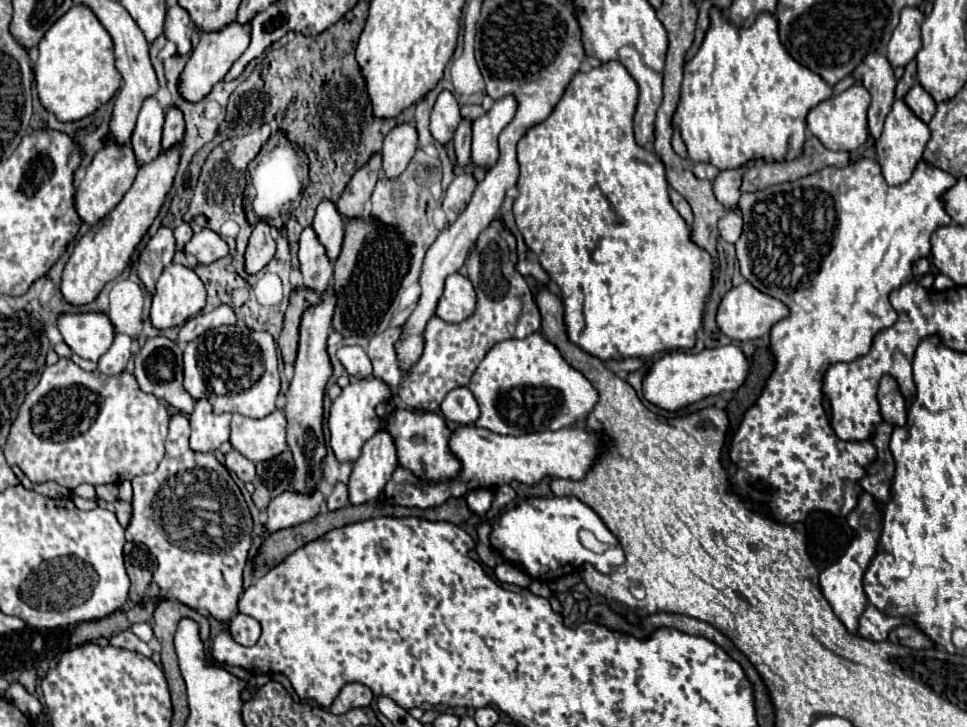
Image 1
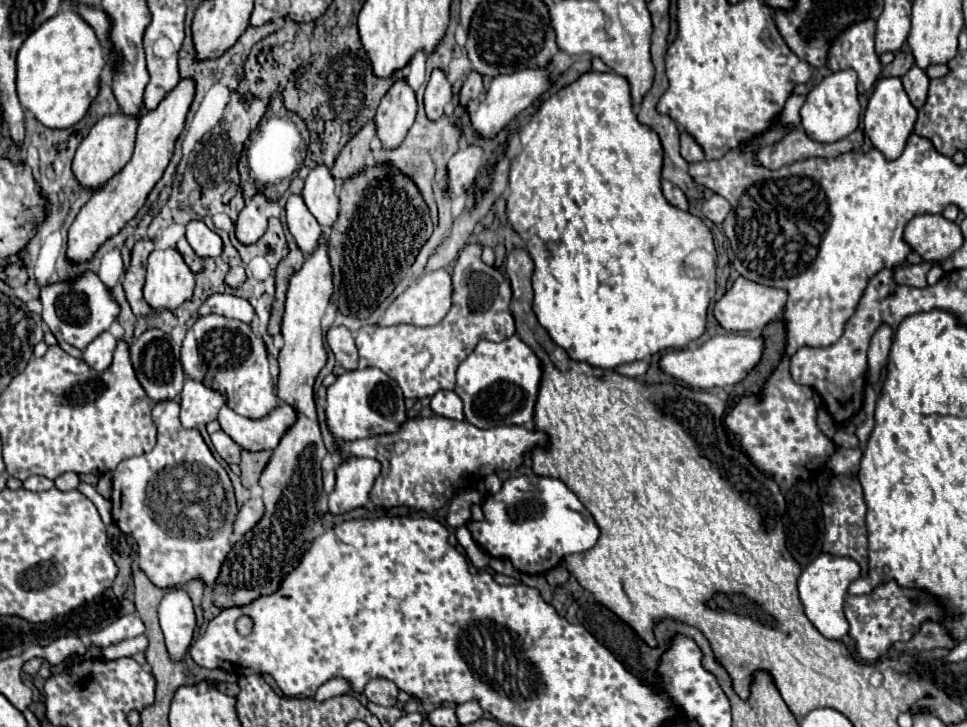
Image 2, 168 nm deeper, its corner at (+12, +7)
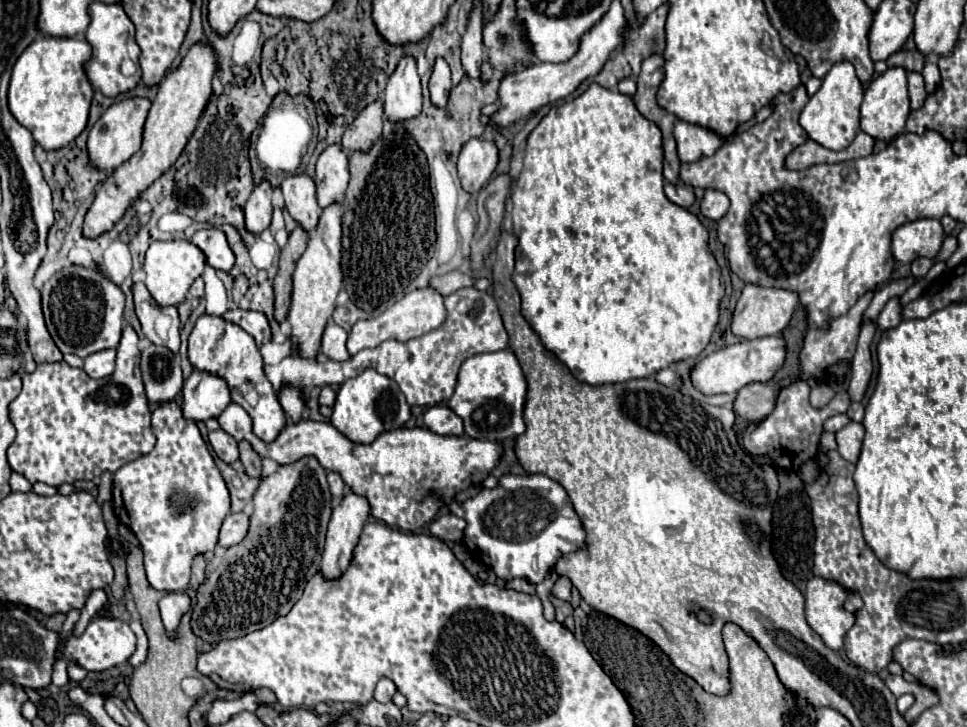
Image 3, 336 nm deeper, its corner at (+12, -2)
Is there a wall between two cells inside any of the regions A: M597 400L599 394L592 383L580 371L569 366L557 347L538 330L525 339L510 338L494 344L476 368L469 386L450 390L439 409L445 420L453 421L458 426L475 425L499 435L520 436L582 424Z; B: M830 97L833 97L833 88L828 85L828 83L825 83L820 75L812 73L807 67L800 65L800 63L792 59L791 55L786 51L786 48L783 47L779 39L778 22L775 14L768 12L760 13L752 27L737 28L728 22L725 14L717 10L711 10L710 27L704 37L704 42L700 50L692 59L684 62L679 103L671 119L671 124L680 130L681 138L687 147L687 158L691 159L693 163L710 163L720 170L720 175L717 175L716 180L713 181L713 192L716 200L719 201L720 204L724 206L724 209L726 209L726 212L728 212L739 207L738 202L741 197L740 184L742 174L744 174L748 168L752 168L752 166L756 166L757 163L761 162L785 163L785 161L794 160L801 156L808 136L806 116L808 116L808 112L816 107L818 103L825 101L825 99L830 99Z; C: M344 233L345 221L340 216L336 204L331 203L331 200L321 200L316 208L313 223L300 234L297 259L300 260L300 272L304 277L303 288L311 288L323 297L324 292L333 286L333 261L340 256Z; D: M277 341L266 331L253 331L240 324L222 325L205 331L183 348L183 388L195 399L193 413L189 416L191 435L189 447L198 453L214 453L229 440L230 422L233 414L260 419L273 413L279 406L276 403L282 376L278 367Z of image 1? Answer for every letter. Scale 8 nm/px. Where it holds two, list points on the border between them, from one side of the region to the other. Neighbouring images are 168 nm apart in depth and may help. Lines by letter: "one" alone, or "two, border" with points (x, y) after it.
A: two, border (469, 386), (468, 388), (480, 409), (480, 414), (474, 424)
B: two, border (757, 162), (748, 161), (743, 166), (720, 172)
C: two, border (311, 225), (318, 241), (326, 252), (327, 258), (332, 262)
D: two, border (195, 400), (204, 398), (216, 414), (221, 412), (230, 412), (232, 414)

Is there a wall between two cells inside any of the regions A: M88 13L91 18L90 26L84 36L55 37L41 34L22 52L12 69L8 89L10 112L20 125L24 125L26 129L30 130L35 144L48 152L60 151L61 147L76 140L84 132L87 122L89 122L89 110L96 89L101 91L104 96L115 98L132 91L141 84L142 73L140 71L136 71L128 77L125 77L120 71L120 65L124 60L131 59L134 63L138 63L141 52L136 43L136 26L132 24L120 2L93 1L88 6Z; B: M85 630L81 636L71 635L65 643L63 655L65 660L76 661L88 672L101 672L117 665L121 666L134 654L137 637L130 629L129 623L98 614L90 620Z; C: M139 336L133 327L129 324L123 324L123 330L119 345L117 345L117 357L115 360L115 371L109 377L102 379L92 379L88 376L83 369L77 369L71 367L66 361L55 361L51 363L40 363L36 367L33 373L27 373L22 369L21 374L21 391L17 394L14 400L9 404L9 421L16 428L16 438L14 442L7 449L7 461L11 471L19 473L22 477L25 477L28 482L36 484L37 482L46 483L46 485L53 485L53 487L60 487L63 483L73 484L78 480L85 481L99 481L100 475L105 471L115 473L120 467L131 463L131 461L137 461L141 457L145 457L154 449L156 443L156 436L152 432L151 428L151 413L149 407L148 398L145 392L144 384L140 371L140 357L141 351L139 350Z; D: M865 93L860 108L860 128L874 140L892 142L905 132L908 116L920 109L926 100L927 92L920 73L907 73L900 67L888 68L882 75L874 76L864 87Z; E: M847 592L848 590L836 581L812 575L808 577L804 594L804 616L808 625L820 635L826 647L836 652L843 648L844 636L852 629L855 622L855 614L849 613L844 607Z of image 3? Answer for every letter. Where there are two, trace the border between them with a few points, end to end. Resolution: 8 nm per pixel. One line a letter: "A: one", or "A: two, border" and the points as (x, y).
A: two, border (84, 36), (92, 51), (91, 57), (85, 63), (85, 74), (95, 89)
B: one
C: one
D: two, border (907, 73), (906, 95), (909, 107), (912, 110)
E: one

